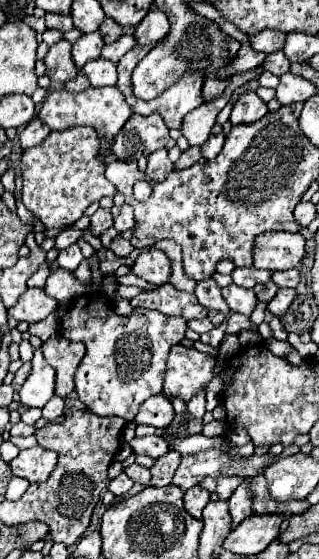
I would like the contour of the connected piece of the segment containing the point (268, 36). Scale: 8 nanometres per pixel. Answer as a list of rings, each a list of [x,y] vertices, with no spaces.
[[[264,29],[256,35],[250,35],[248,37],[250,41],[250,47],[254,51],[260,51],[260,53],[274,53],[274,51],[280,51],[284,47],[284,41],[286,41],[286,35],[282,31],[274,31],[274,29]]]

